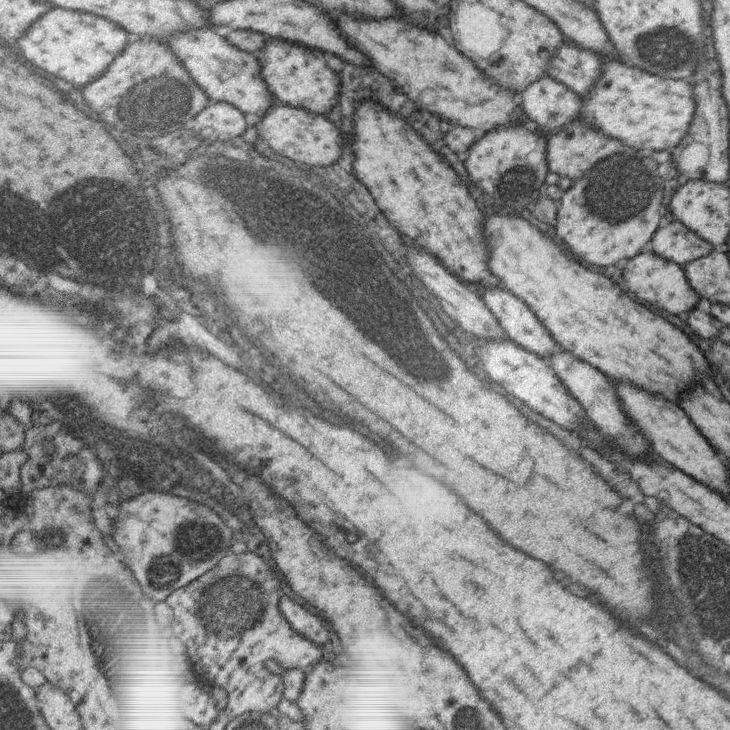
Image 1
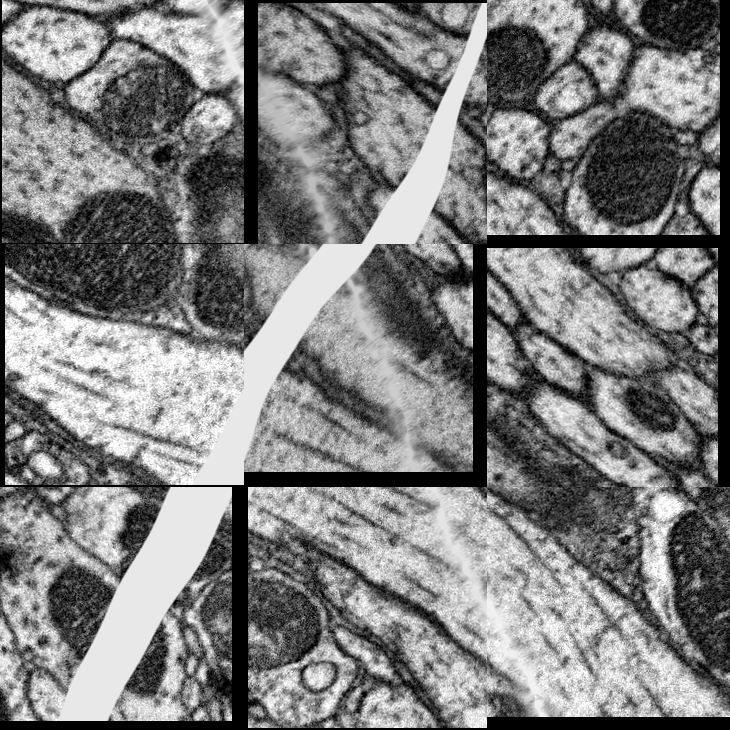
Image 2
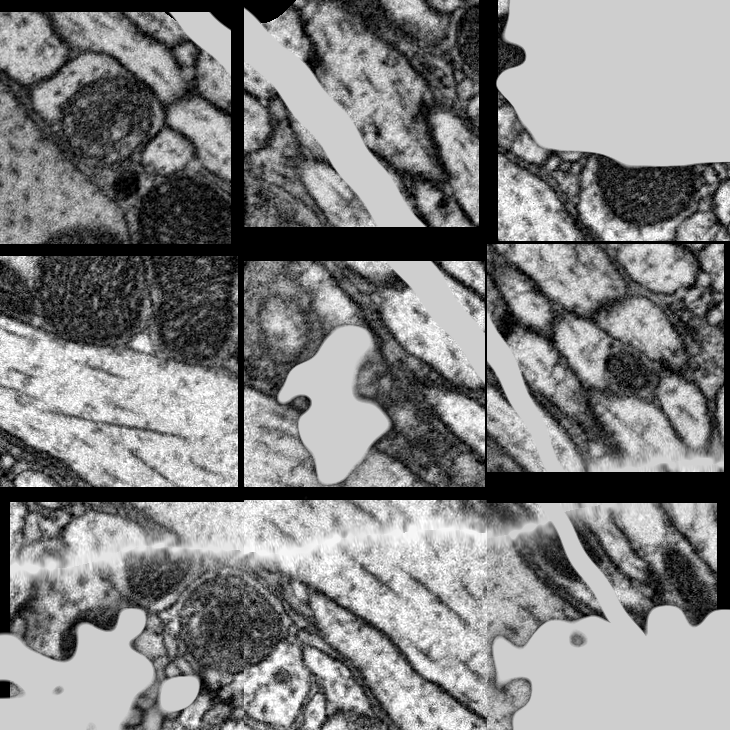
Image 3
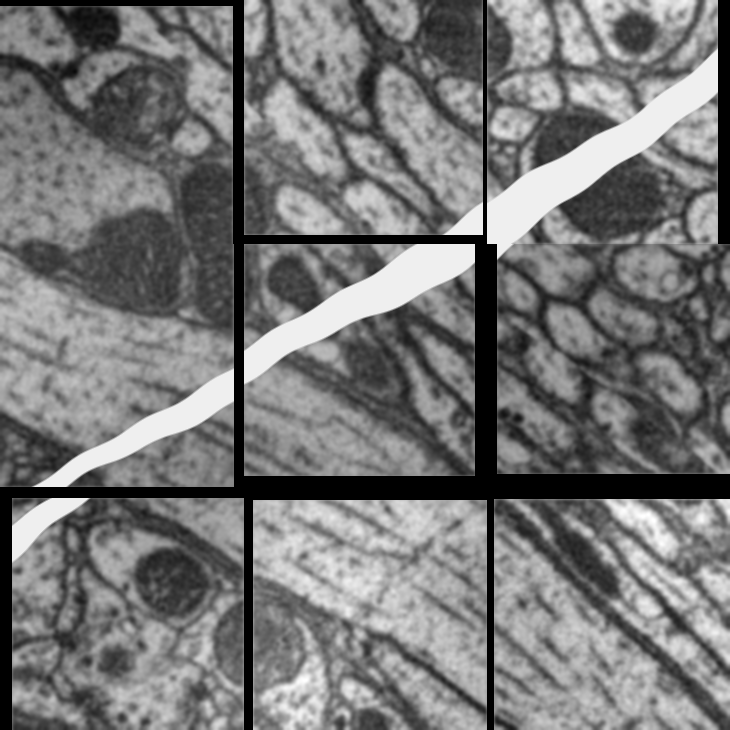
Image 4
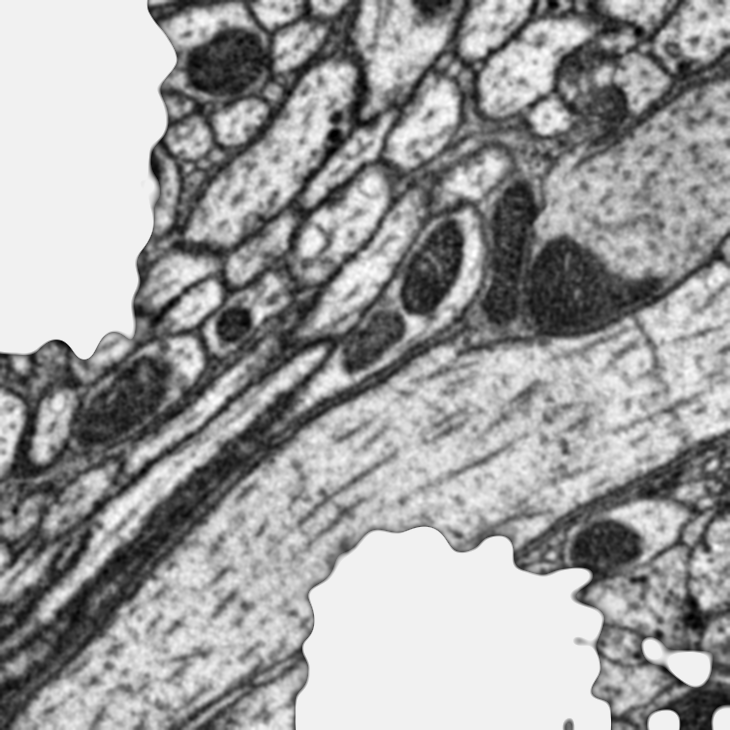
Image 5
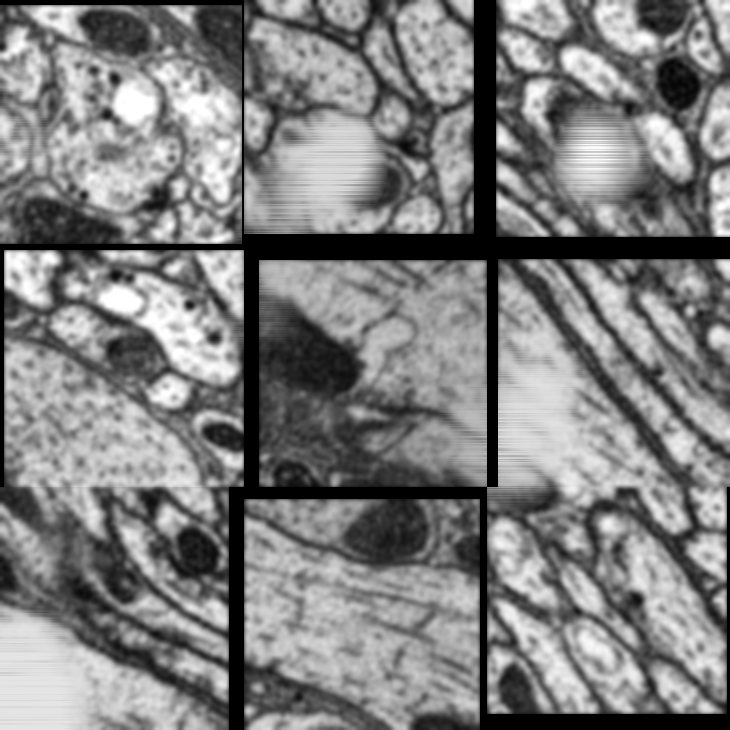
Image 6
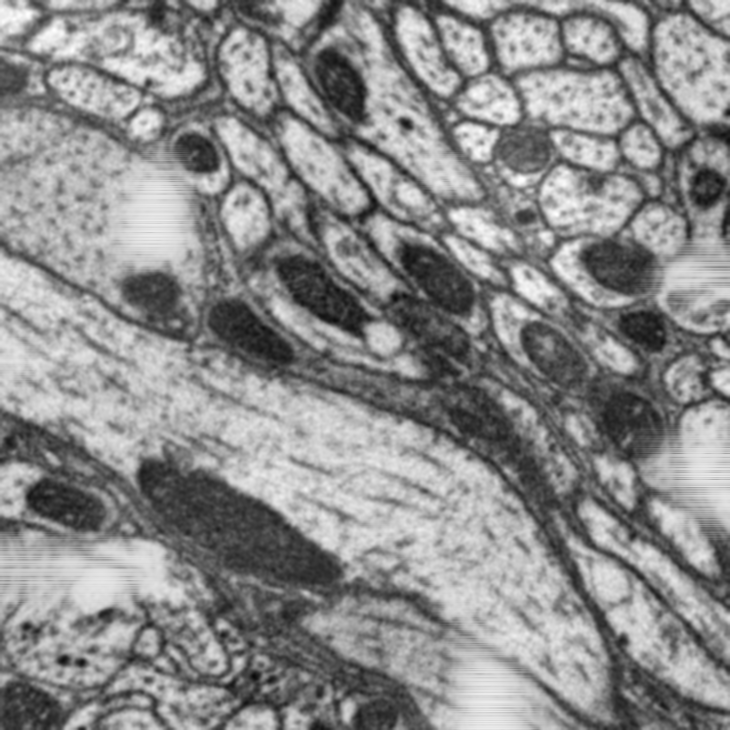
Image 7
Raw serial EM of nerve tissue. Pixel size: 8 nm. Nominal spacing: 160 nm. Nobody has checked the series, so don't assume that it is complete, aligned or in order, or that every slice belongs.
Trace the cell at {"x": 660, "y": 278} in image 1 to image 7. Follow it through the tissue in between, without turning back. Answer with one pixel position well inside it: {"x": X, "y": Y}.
{"x": 603, "y": 274}

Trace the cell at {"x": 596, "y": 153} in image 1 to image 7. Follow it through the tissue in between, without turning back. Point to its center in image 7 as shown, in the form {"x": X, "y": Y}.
{"x": 523, "y": 157}

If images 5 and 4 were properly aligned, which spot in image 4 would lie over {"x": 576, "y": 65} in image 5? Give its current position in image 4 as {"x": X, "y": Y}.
{"x": 158, "y": 89}

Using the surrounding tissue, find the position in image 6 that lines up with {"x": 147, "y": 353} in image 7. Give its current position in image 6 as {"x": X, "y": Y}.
{"x": 383, "y": 590}

